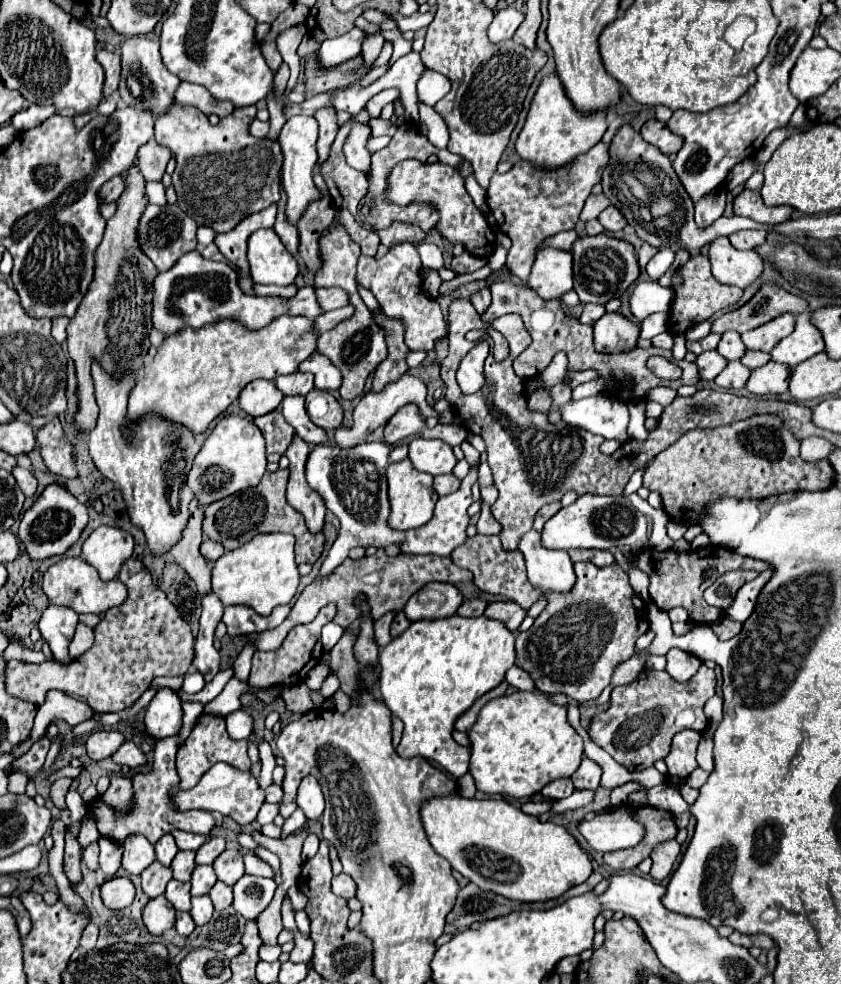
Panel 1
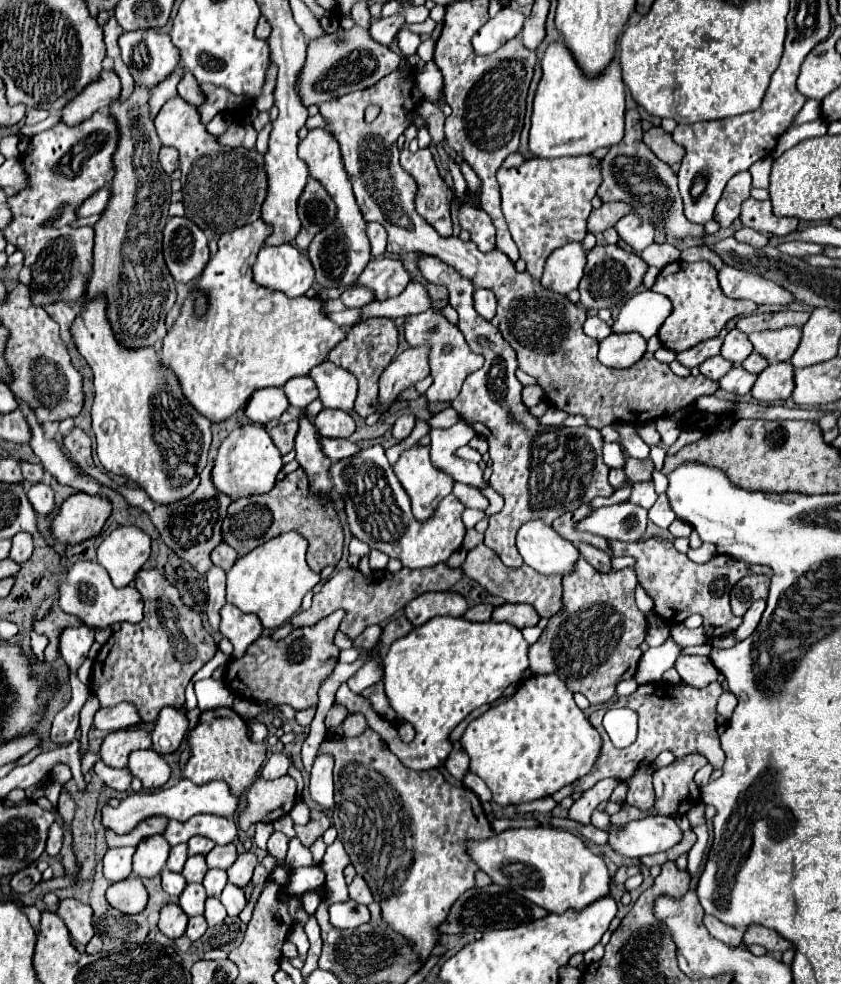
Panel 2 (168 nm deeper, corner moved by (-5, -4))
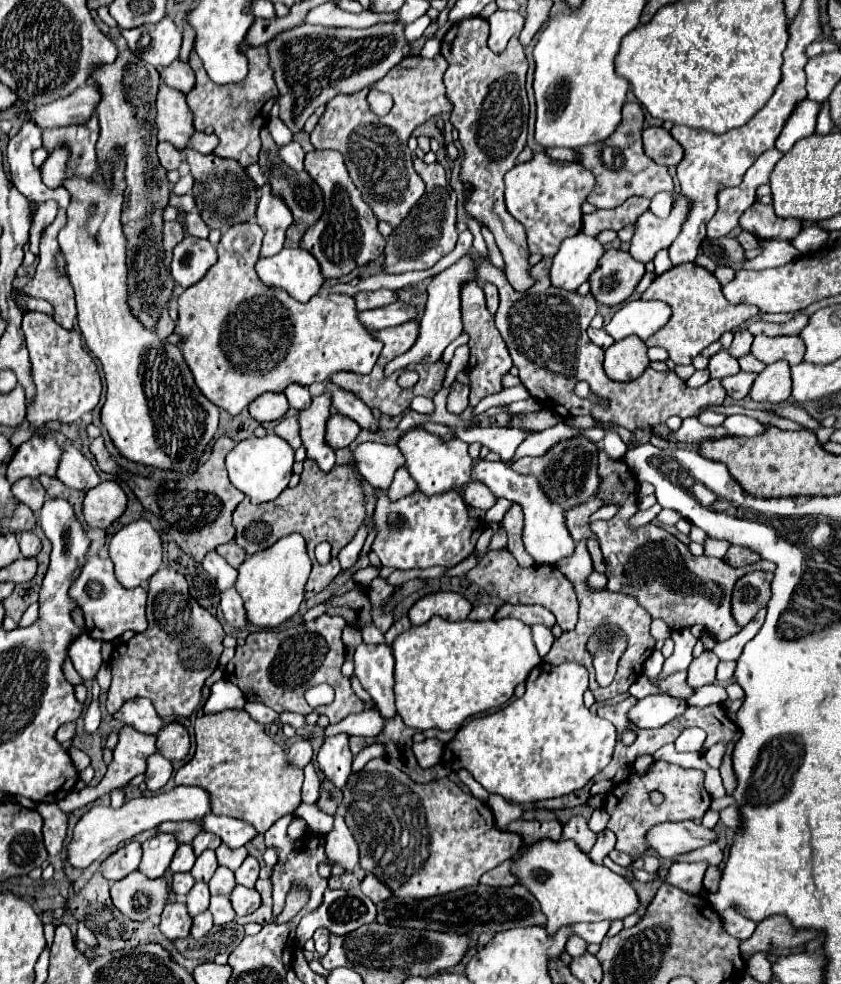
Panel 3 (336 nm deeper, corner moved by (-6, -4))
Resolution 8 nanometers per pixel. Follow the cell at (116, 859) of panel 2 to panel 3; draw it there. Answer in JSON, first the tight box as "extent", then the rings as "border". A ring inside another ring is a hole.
{"extent":[101,841,141,881],"border":[[[129,841],[125,847],[117,849],[101,863],[101,873],[105,879],[117,881],[135,871],[139,867],[139,861],[141,861],[141,845],[137,841]]]}

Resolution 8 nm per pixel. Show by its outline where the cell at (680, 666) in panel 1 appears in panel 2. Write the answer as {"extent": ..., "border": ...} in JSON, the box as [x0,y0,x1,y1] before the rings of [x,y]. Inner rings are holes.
{"extent":[676,655,718,687],"border":[[[684,655],[676,661],[676,671],[680,673],[682,681],[692,687],[706,687],[712,681],[718,679],[718,669],[708,657],[696,657],[696,655]]]}

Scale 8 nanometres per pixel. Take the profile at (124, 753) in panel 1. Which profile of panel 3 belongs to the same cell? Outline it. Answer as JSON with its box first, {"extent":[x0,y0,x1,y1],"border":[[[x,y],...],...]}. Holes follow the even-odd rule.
{"extent":[145,753,173,791],"border":[[[153,753],[151,757],[147,757],[145,785],[147,785],[149,791],[159,791],[161,787],[165,787],[171,773],[173,773],[173,765],[171,765],[169,759],[165,759],[159,753]]]}

